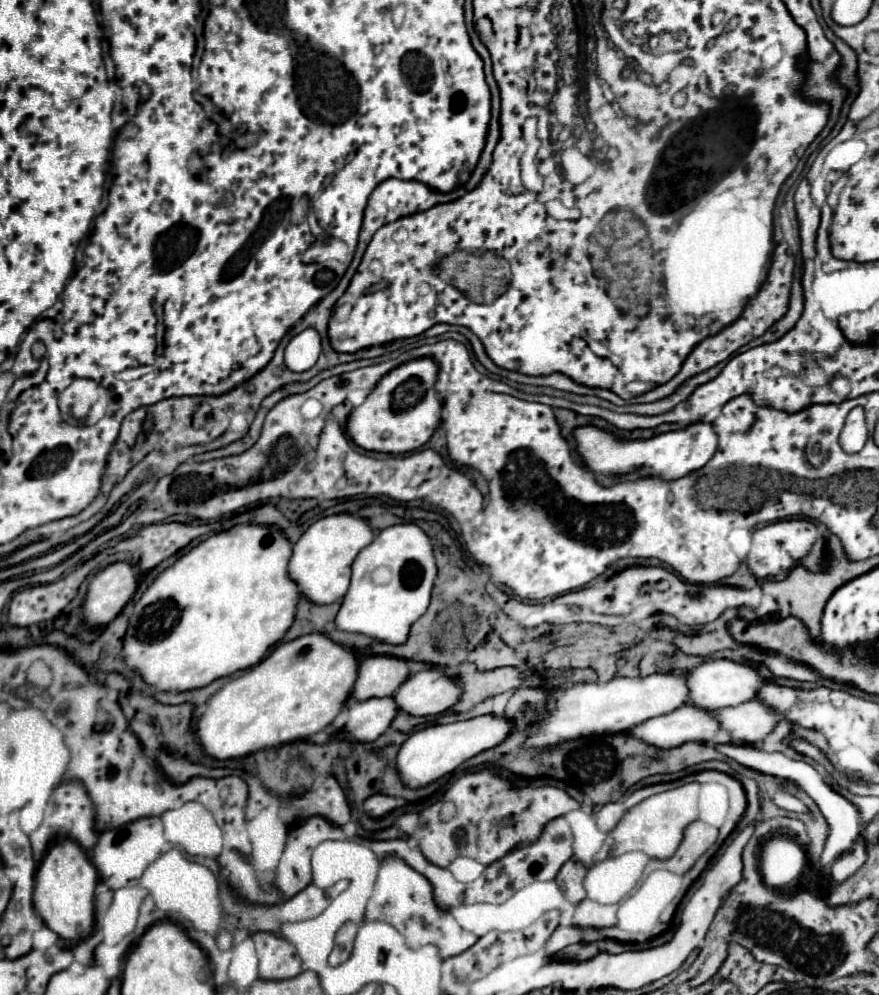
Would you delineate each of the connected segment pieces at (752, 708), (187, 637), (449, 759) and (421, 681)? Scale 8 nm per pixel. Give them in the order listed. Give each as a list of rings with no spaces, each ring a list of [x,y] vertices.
[[[752,699],[736,707],[724,707],[712,711],[712,717],[726,729],[734,741],[756,745],[762,741],[776,725],[778,717],[772,709],[768,709],[762,701]]]
[[[236,525],[190,549],[172,567],[160,573],[136,601],[124,635],[122,651],[126,665],[140,673],[154,689],[170,693],[200,689],[218,677],[228,677],[256,665],[294,623],[300,589],[286,571],[290,555],[292,543],[282,531],[264,525]]]
[[[500,715],[500,717],[478,717],[470,721],[448,723],[448,725],[432,725],[422,731],[416,731],[408,737],[408,741],[398,751],[398,757],[396,757],[398,777],[404,787],[410,787],[410,789],[426,787],[436,779],[452,773],[466,759],[502,743],[512,731],[512,727],[514,723]]]
[[[424,669],[408,677],[394,693],[398,711],[426,717],[450,709],[460,699],[460,683],[436,669]]]

